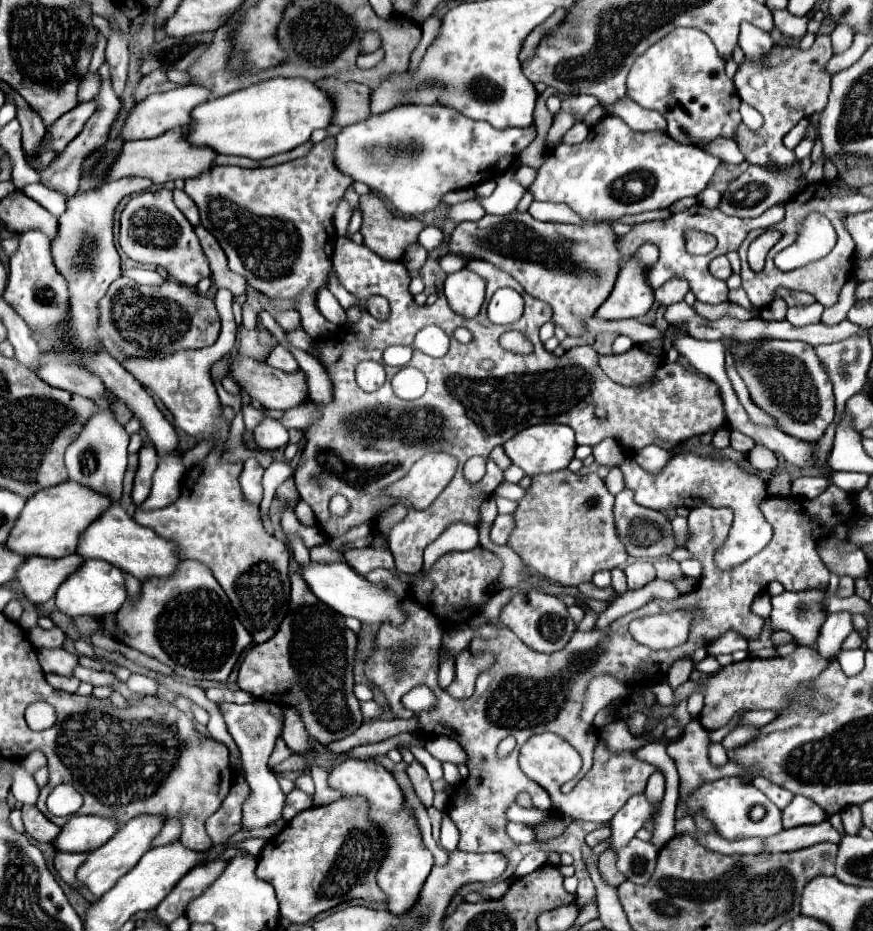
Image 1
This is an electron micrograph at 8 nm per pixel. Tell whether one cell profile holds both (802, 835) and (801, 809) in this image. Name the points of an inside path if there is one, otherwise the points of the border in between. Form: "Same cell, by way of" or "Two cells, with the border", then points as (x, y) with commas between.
Two cells, with the border (784, 829), (791, 829), (796, 828), (797, 826), (804, 825), (820, 824), (821, 822), (824, 822), (828, 819)

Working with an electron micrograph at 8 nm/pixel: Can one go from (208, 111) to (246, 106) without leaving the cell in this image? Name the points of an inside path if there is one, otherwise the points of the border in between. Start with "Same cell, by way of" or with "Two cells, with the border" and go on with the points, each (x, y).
Same cell, by way of (227, 111)

